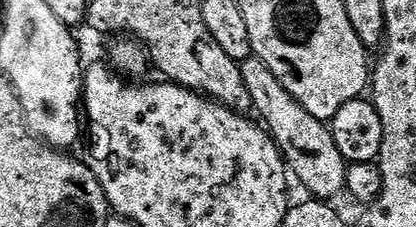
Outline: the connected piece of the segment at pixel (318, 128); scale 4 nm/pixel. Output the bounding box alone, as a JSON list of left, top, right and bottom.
[239,55,348,199]

